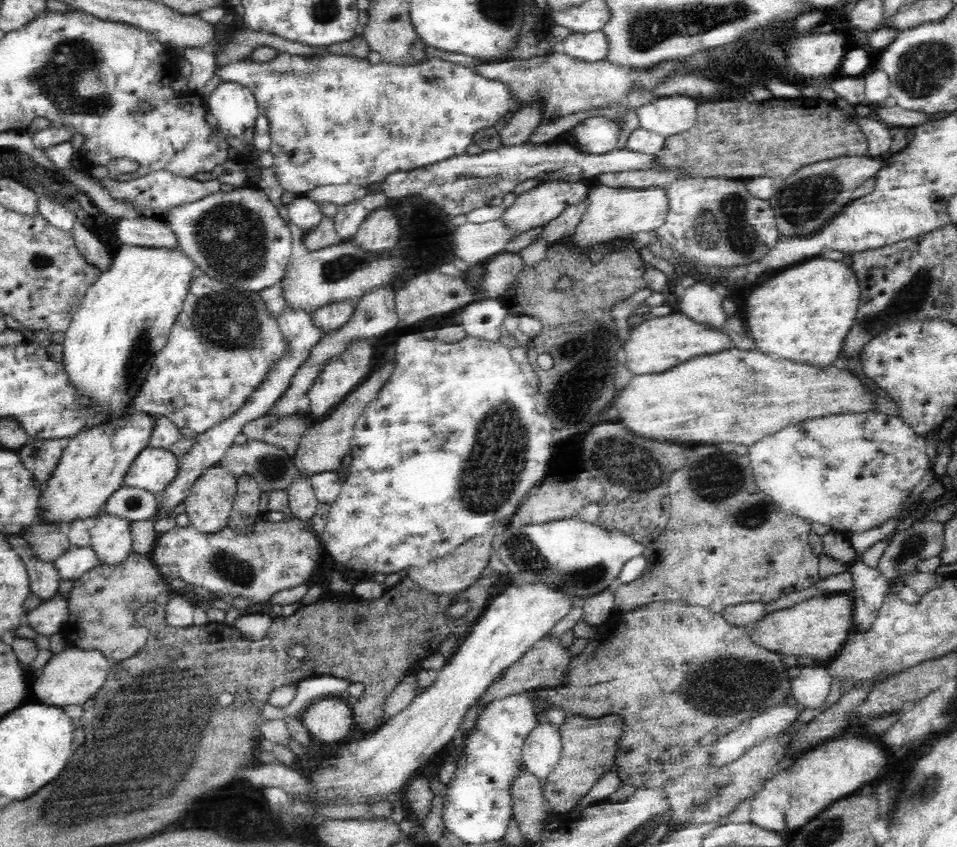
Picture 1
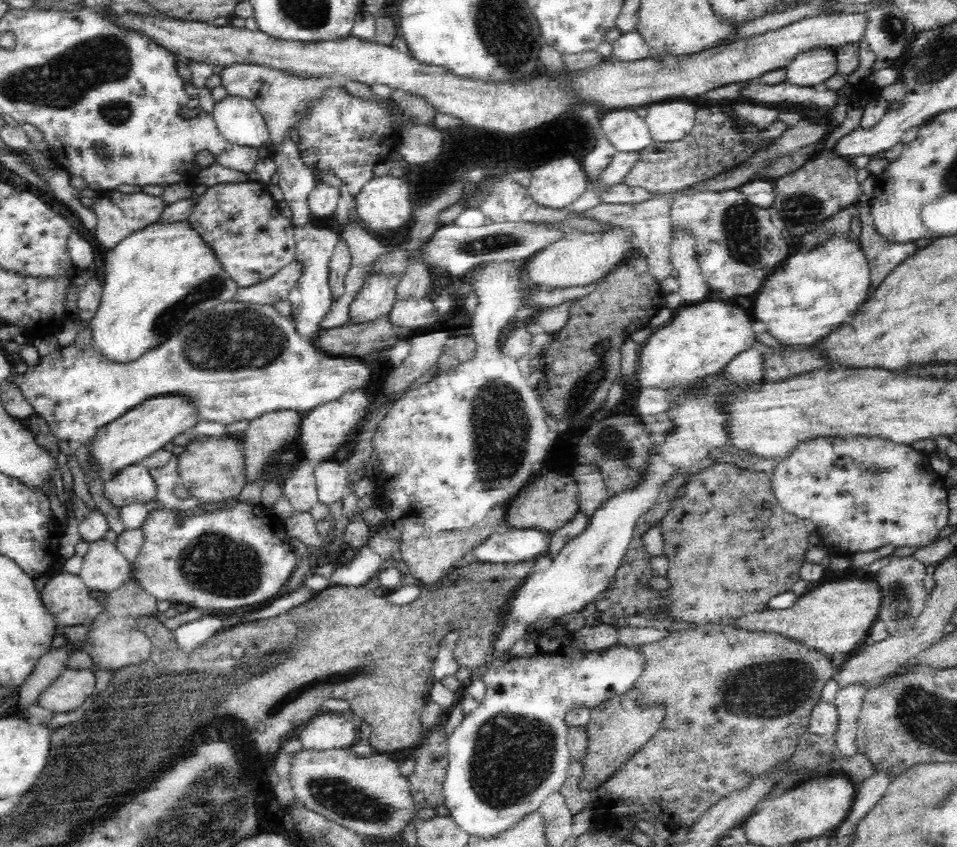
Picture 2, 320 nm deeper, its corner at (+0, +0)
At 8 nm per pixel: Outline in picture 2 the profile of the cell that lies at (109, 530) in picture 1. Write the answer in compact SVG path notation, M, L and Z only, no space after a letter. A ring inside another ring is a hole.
M98 539L90 543L78 575L89 590L106 593L133 578L133 565L116 543Z

